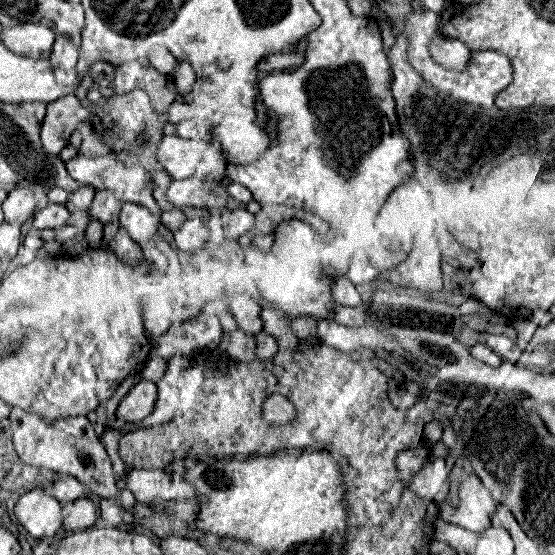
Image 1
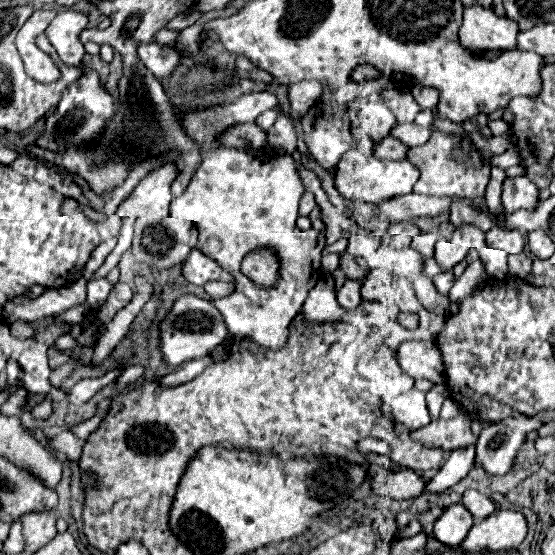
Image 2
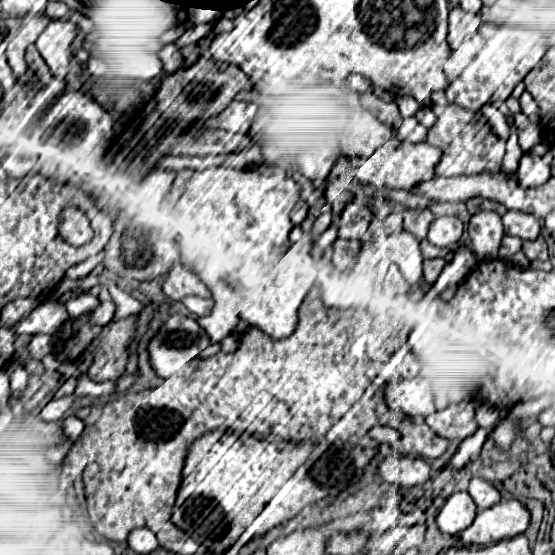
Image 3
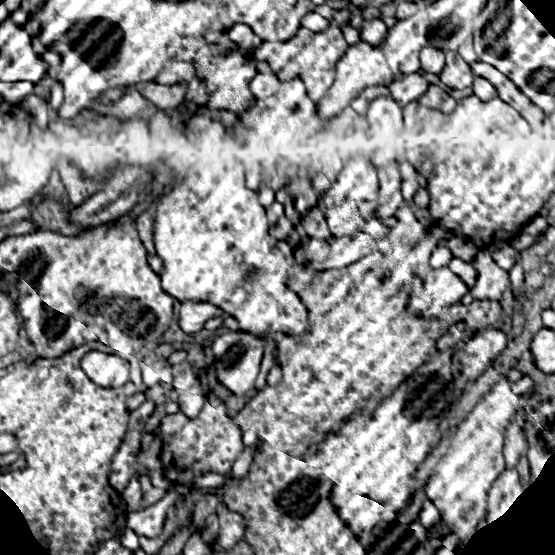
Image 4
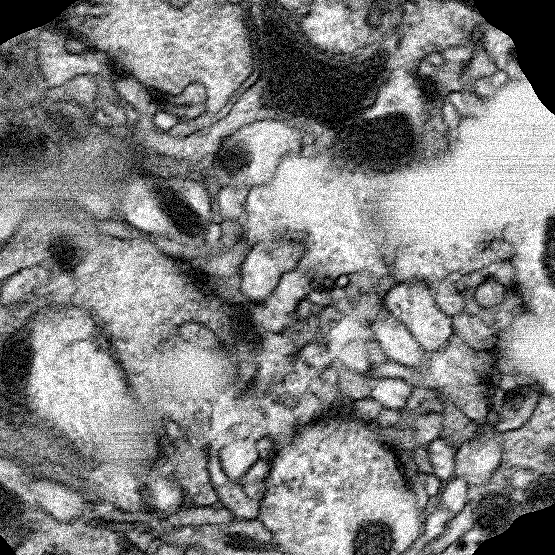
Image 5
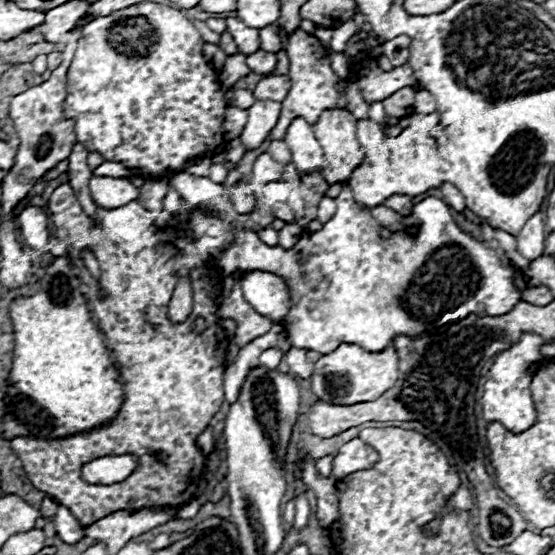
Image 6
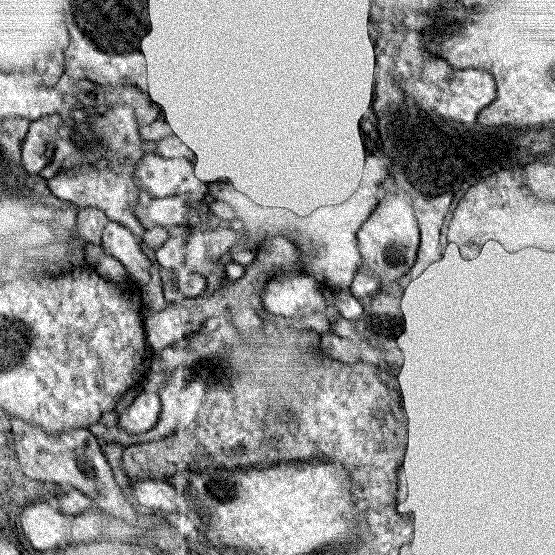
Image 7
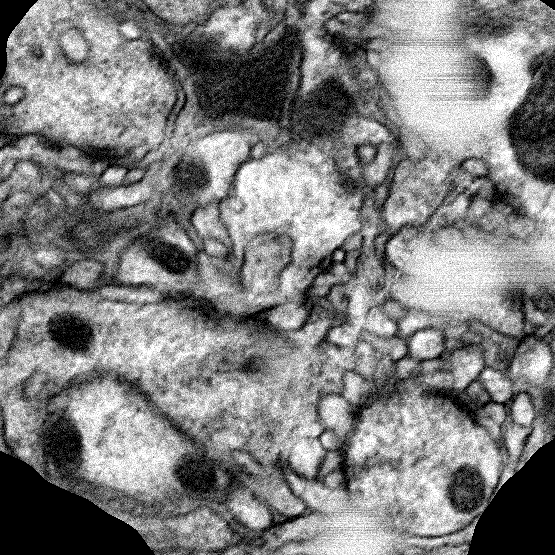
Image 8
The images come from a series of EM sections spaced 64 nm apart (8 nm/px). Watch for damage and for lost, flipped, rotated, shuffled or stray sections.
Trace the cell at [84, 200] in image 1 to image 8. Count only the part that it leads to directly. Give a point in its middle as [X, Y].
[466, 363]

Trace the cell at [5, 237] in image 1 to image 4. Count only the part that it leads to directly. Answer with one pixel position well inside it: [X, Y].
[432, 60]

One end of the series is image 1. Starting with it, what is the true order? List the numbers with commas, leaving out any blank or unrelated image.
1, 7, 6, 5, 8, 2, 3, 4

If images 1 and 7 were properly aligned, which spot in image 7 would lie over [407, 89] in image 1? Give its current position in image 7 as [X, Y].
[389, 107]

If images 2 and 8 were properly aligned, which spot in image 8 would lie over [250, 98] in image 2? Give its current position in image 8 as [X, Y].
[367, 122]

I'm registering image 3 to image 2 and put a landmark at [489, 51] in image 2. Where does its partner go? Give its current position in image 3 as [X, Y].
[507, 34]

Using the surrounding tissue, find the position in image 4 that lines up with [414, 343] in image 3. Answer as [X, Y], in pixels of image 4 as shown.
[410, 249]

